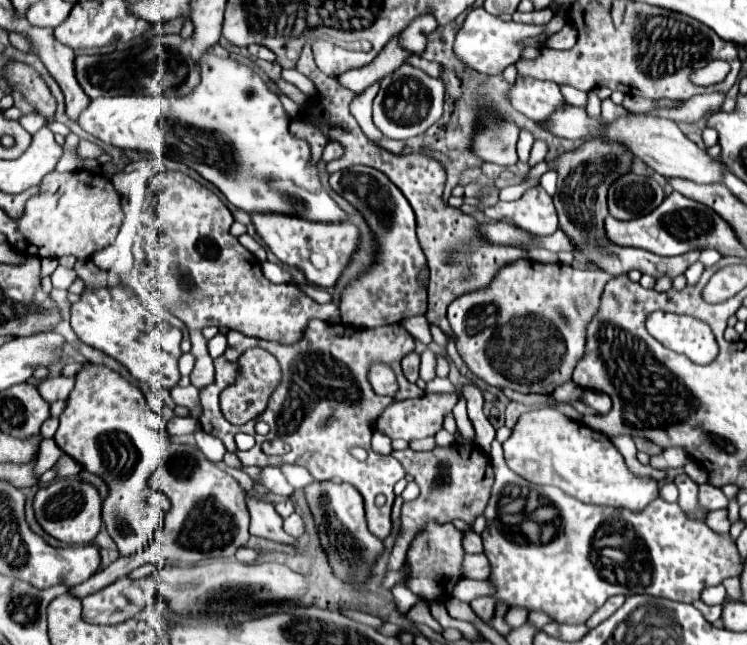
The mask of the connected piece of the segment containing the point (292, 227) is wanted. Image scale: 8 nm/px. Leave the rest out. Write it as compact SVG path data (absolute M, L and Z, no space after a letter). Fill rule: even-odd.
M249 213L249 215L257 235L277 255L277 259L289 267L297 267L307 277L307 281L319 287L335 285L343 267L349 263L351 253L357 249L359 231L349 221L317 223L283 213Z

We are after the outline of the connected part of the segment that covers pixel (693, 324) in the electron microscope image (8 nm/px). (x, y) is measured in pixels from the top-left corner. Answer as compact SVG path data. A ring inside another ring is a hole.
M655 311L647 317L647 331L665 347L687 355L695 363L709 363L717 357L719 347L711 329L689 315Z

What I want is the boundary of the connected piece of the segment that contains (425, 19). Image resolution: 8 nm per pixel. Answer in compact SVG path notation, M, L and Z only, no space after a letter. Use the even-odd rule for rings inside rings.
M423 13L411 21L411 25L401 33L401 45L421 55L427 43L427 35L437 29L437 19L431 13Z

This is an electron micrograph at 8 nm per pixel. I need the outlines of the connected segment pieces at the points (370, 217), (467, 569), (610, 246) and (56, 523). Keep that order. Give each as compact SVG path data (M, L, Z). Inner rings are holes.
M353 165L333 173L329 177L329 185L367 219L379 247L373 265L365 275L343 287L339 301L341 321L357 329L373 329L393 325L415 315L425 315L427 289L417 281L417 277L427 267L427 259L417 243L413 209L405 195L387 179L387 175L365 165Z
M484 553L466 554L461 565L463 579L487 579L489 577L489 561Z
M593 139L593 141L585 141L581 147L573 149L573 151L561 153L553 161L549 161L547 169L553 169L557 173L557 193L553 195L553 201L555 201L555 209L559 215L559 229L569 237L569 241L575 247L573 249L575 253L585 255L589 259L589 263L597 265L601 271L605 271L613 277L625 275L633 269L637 269L641 273L649 273L655 279L659 279L663 275L677 277L677 275L685 273L687 267L699 259L699 255L701 255L699 249L689 251L679 257L659 257L645 249L615 245L605 235L603 221L609 215L607 189L613 183L613 179L629 173L631 159L633 159L633 155L625 147L621 147L617 143L607 145L607 143Z
M59 479L41 487L33 499L33 511L43 531L67 545L91 543L101 529L101 497L89 483L75 479Z

